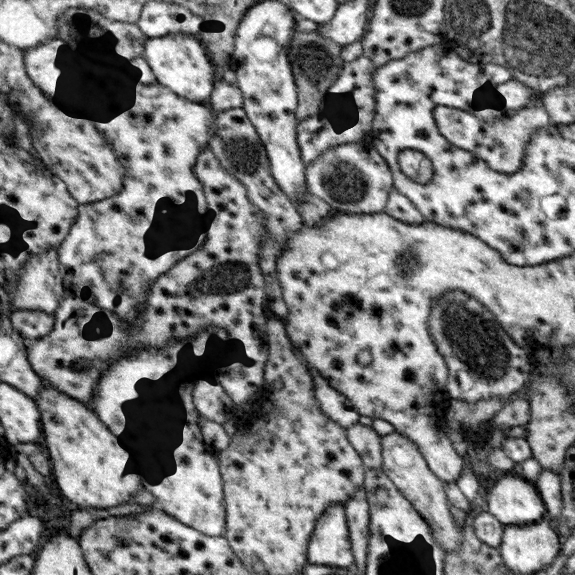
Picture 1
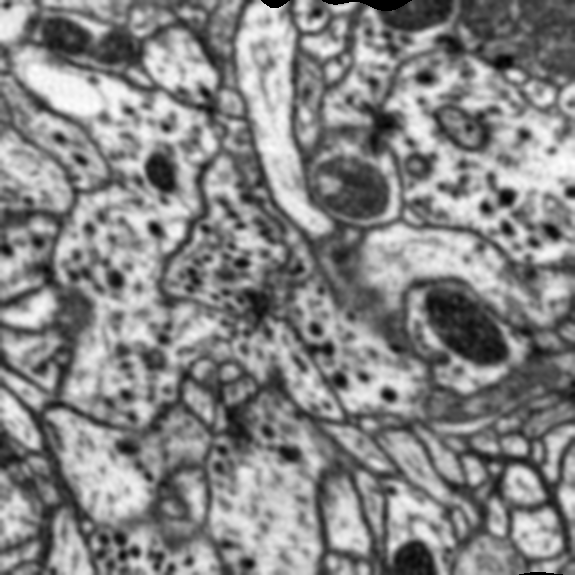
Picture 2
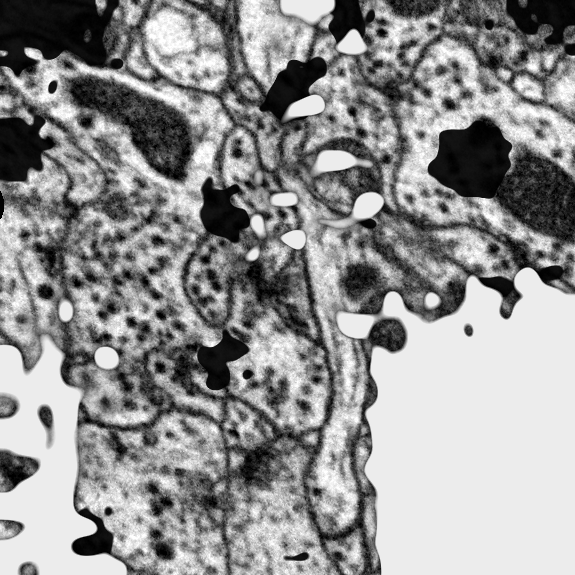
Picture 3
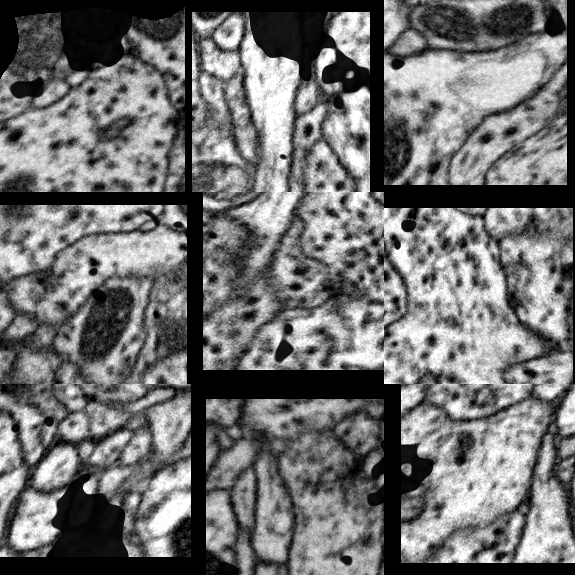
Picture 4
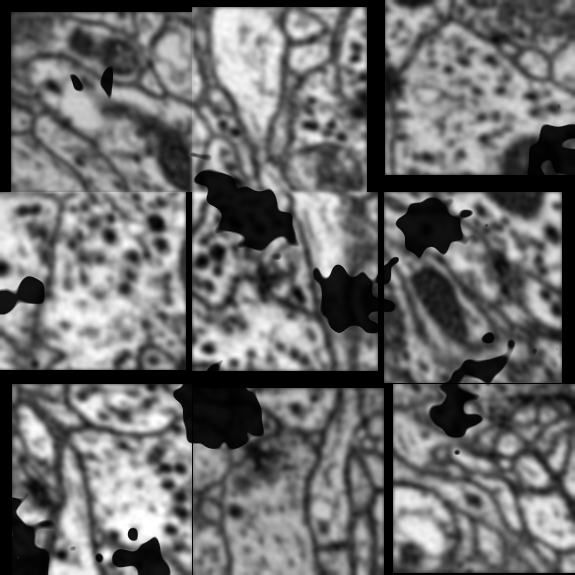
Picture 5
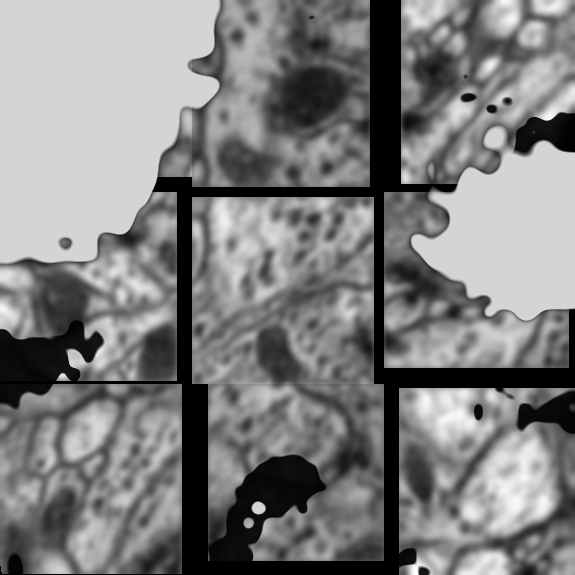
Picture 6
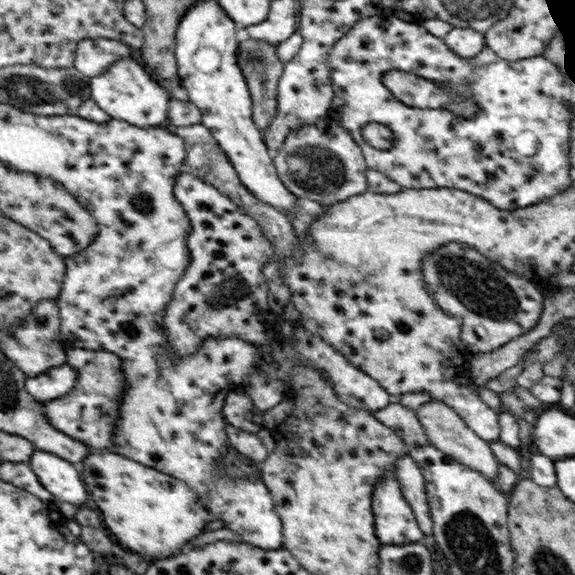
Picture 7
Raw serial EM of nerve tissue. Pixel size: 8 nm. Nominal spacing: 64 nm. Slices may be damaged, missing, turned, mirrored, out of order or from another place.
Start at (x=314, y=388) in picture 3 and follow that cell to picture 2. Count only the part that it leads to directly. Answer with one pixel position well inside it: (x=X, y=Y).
(x=114, y=248)

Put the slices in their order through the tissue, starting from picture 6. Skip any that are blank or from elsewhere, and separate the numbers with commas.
6, 1, 7, 2, 4, 5, 3

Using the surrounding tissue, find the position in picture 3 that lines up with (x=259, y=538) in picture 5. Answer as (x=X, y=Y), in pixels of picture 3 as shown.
(x=262, y=539)

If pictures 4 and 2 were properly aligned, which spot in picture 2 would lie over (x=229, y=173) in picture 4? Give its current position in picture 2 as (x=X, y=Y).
(x=329, y=168)

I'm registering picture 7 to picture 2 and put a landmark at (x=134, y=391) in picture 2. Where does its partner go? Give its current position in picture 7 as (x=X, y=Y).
(x=176, y=433)

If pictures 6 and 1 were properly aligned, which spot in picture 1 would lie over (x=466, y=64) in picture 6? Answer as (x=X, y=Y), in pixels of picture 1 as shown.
(x=478, y=468)

